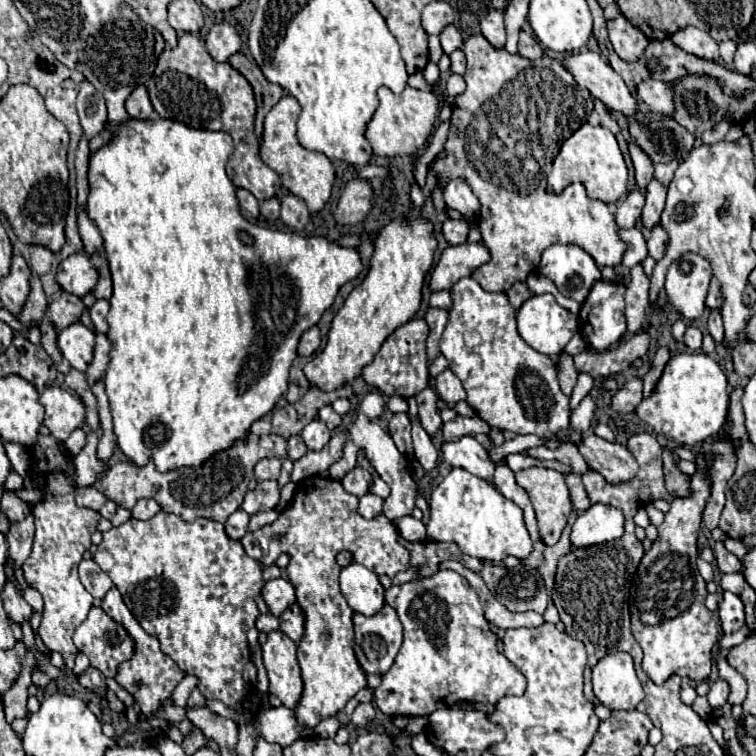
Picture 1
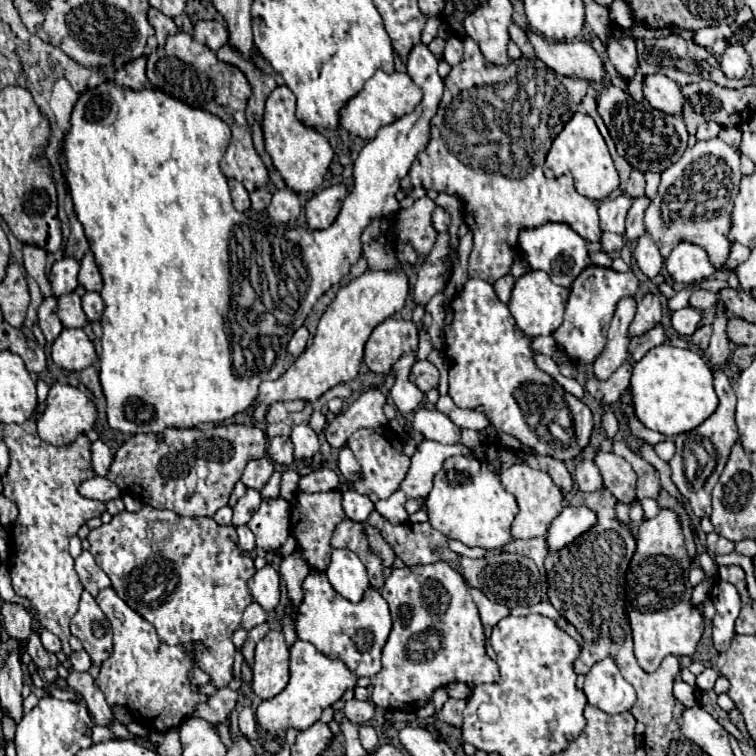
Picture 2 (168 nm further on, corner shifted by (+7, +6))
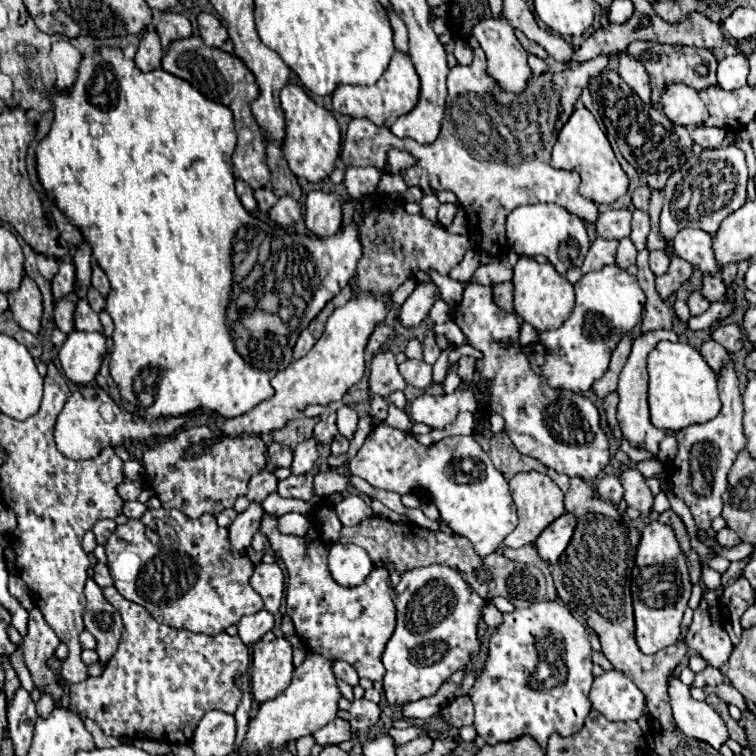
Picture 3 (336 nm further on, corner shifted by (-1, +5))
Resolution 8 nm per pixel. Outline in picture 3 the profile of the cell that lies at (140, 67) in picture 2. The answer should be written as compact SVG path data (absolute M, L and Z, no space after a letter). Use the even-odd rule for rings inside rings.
M150 26L150 28L146 30L146 34L140 38L140 46L138 46L138 52L136 52L134 62L136 62L136 66L138 66L140 70L148 72L148 70L160 66L162 56L164 56L164 50L162 50L162 46L160 46L160 36L158 36L158 32Z

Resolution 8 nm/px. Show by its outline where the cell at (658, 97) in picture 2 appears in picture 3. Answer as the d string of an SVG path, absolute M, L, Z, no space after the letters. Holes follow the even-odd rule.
M672 84L662 94L662 108L668 120L680 126L702 126L708 118L708 110L694 88L686 84Z

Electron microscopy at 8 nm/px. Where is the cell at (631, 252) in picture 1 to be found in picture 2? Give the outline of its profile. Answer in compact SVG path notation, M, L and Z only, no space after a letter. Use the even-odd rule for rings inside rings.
M602 233L602 251L606 251L608 255L618 255L624 247L624 237L616 235L616 233Z

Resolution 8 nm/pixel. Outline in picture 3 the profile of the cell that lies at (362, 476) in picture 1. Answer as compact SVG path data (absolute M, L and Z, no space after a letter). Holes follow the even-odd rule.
M304 474L304 476L288 476L286 480L278 480L278 494L282 498L310 500L314 496L312 476L314 474Z

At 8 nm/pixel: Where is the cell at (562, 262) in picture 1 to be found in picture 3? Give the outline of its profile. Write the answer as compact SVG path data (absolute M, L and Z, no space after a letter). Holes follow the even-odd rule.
M536 202L536 204L526 204L526 206L518 206L510 212L510 216L506 218L506 238L510 248L520 254L520 256L546 256L548 262L554 264L554 268L560 274L566 274L568 268L574 266L572 258L570 258L570 248L574 248L576 242L576 250L578 250L578 262L584 258L584 254L590 248L590 240L586 234L586 226L584 222L570 214L566 208L558 206L558 204L548 204L548 202Z

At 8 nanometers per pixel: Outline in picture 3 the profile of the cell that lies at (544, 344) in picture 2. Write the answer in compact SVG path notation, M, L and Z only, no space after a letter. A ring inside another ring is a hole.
M522 322L522 326L520 326L520 344L524 346L524 344L534 344L536 342L536 336L538 336L538 332L530 326L530 324L526 324L526 322Z

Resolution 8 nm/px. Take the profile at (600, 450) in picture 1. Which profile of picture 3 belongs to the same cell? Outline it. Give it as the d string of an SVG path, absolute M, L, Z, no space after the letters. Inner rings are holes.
M630 468L620 474L620 480L624 484L624 500L628 502L628 506L638 510L642 520L650 518L654 496L652 496L650 488L646 486L644 476L636 468Z

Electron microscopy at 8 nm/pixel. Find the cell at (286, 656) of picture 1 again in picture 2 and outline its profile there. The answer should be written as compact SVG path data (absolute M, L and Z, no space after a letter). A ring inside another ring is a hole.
M270 631L256 643L252 665L252 691L260 699L272 699L284 691L290 679L288 645L282 631Z

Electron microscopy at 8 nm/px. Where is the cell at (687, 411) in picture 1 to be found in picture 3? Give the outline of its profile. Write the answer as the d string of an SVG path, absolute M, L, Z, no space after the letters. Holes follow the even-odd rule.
M662 340L648 356L648 404L650 404L650 418L656 428L678 432L688 424L702 424L718 416L722 404L718 398L716 374L704 362L698 350L690 344L682 342L668 342Z

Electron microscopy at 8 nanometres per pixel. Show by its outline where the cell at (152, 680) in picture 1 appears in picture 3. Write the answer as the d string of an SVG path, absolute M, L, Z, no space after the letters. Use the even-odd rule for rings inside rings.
M114 586L104 588L104 596L122 614L124 632L118 650L108 660L102 676L86 678L84 682L70 686L70 702L80 716L94 720L106 736L146 738L166 744L190 744L204 712L236 712L242 700L242 690L236 678L248 672L248 648L238 636L228 636L226 632L218 636L206 636L160 624L146 612L144 606L126 600Z

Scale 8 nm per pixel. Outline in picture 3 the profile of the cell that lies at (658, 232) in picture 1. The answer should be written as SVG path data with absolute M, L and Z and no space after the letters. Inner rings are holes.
M664 250L650 252L650 270L656 276L662 276L668 270L668 264L670 264L670 258L668 258L668 254Z

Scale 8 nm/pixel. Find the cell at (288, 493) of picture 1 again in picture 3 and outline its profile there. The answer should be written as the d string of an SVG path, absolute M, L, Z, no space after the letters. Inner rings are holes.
M268 514L262 518L260 532L268 536L274 552L288 570L286 614L292 618L296 634L302 638L302 642L328 660L344 660L352 664L360 678L368 678L372 682L382 680L384 664L380 656L396 626L396 608L388 584L390 570L386 562L376 562L360 586L344 588L332 578L328 570L330 544L320 538L306 542L306 538L300 536L280 534L278 518Z

